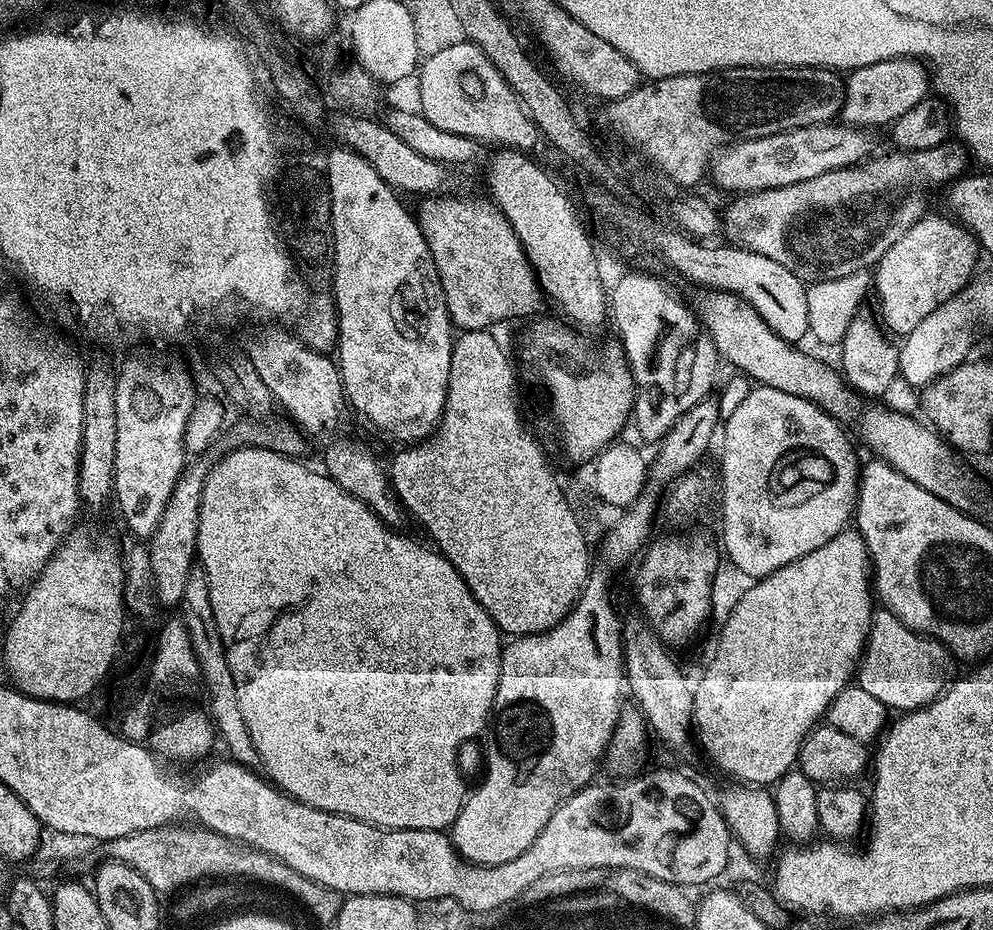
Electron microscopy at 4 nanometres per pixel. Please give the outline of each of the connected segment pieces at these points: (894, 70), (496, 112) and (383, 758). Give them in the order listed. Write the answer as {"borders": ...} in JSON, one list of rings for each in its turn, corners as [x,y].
{"borders":[[[[899,56],[882,62],[874,62],[870,66],[853,68],[847,73],[844,81],[844,104],[840,107],[839,119],[850,128],[873,130],[872,128],[880,128],[883,124],[891,126],[898,118],[901,118],[902,114],[906,113],[906,110],[911,110],[918,105],[918,102],[922,102],[929,92],[929,65],[914,56]]],[[[463,42],[458,45],[448,46],[438,54],[427,57],[419,65],[418,81],[421,84],[421,113],[438,130],[446,130],[450,134],[462,134],[471,140],[479,140],[481,145],[496,144],[492,146],[503,146],[514,148],[521,152],[531,153],[532,148],[542,144],[540,128],[531,119],[523,102],[517,96],[517,92],[507,84],[507,80],[495,68],[494,62],[479,49],[478,45]]],[[[236,446],[233,449],[229,456],[209,467],[204,480],[196,550],[199,567],[206,570],[212,587],[214,622],[218,622],[218,634],[222,634],[226,646],[242,719],[254,738],[254,750],[258,750],[267,779],[281,792],[304,804],[349,816],[376,828],[439,832],[451,829],[466,799],[464,776],[460,773],[460,747],[483,733],[498,690],[500,629],[474,598],[456,567],[439,550],[432,546],[423,548],[403,536],[402,531],[384,524],[374,509],[340,488],[331,476],[307,468],[303,459],[273,452],[271,448]]]]}

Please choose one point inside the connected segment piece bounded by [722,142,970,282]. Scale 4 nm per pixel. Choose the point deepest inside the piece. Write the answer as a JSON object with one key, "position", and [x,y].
{"position":[840,223]}

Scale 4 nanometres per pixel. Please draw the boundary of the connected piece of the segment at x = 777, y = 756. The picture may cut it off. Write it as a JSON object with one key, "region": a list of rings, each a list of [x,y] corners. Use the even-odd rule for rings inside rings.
{"region":[[[845,530],[834,538],[830,538],[830,542],[826,542],[826,546],[822,546],[818,550],[810,550],[810,554],[774,570],[769,576],[759,577],[753,584],[756,585],[745,590],[744,597],[733,606],[732,613],[725,618],[724,625],[720,628],[720,637],[716,640],[716,653],[713,654],[712,661],[705,666],[700,681],[698,679],[695,681],[692,693],[694,698],[692,722],[695,739],[700,739],[705,754],[726,775],[732,776],[728,778],[749,786],[772,786],[787,772],[792,771],[794,765],[799,761],[800,747],[808,733],[825,719],[832,699],[857,675],[860,657],[864,654],[868,642],[868,631],[874,615],[874,607],[872,608],[874,584],[870,579],[868,545],[864,543],[864,538],[859,531]]]}

